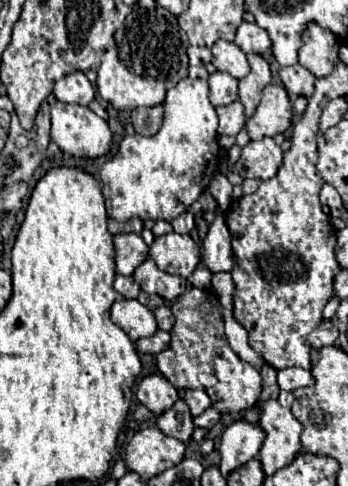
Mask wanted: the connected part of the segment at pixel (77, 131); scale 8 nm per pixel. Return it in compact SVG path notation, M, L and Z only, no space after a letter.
M57 101L55 107L51 109L51 139L59 145L63 153L69 153L73 157L85 157L85 159L107 155L113 145L113 133L105 119L97 117L85 105L71 105L61 101Z

